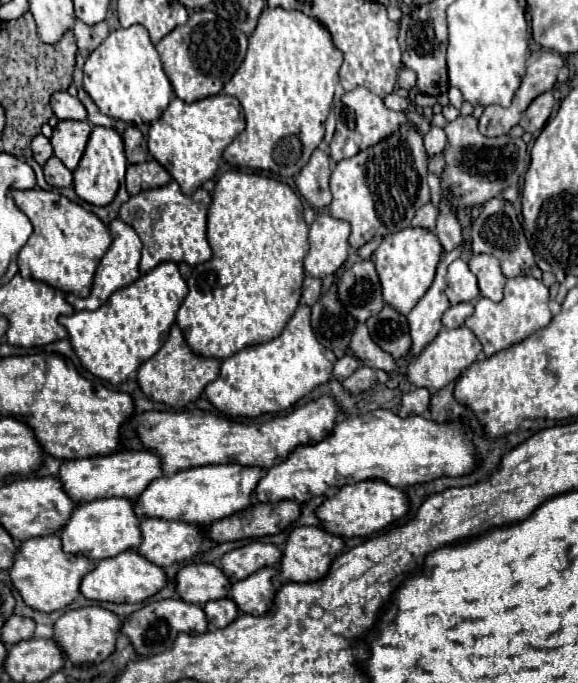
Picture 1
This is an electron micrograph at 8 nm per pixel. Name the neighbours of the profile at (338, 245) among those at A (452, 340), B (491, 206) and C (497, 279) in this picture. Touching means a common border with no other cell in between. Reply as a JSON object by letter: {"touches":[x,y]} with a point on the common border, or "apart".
{"A":"apart","B":"apart","C":"apart"}

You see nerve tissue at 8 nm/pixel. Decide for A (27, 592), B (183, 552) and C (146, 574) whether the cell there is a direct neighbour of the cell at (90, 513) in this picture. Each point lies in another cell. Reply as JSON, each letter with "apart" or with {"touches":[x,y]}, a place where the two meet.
{"A":{"touches":[74,553]},"B":{"touches":[141,532]},"C":{"touches":[116,554]}}

